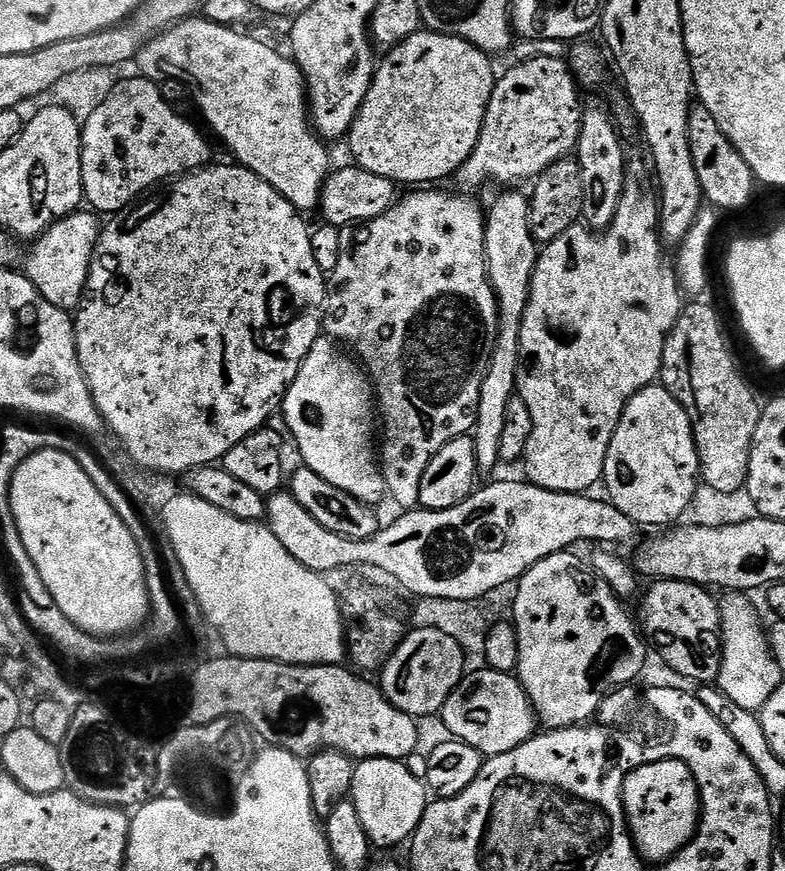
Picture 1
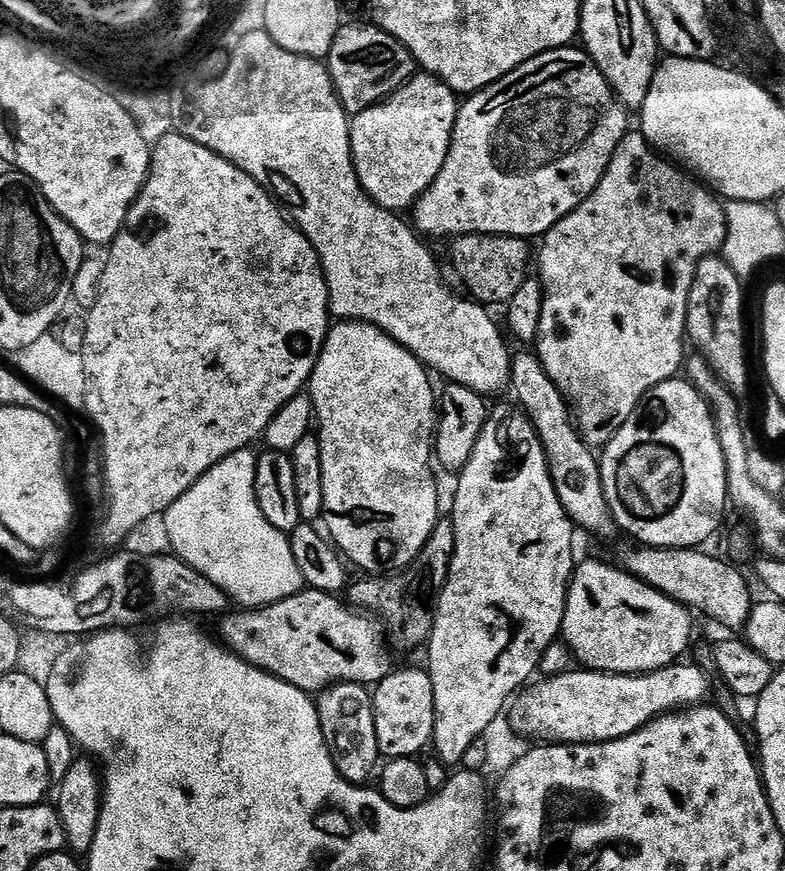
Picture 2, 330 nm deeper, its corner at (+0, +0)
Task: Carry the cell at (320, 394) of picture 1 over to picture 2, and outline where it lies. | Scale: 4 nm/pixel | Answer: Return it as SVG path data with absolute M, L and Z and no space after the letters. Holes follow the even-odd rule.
M336 322L328 329L328 337L324 339L320 357L312 371L312 378L306 385L312 397L314 420L318 425L318 439L322 450L322 490L324 491L324 507L327 509L322 518L329 527L331 543L349 561L352 559L362 571L368 572L364 574L395 574L408 569L426 546L426 542L432 536L432 531L436 529L441 519L440 492L436 489L436 476L432 473L438 423L438 392L432 389L431 378L433 379L429 369L420 363L413 352L406 350L380 328L363 322Z

